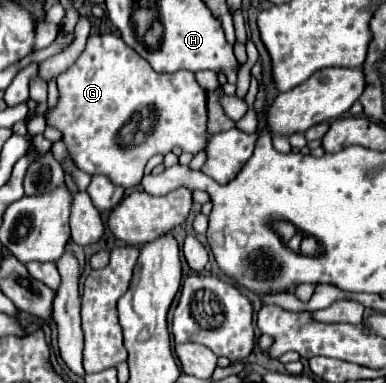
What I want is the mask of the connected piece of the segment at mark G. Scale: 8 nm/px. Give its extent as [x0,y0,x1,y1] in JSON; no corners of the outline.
[48,36,256,186]

